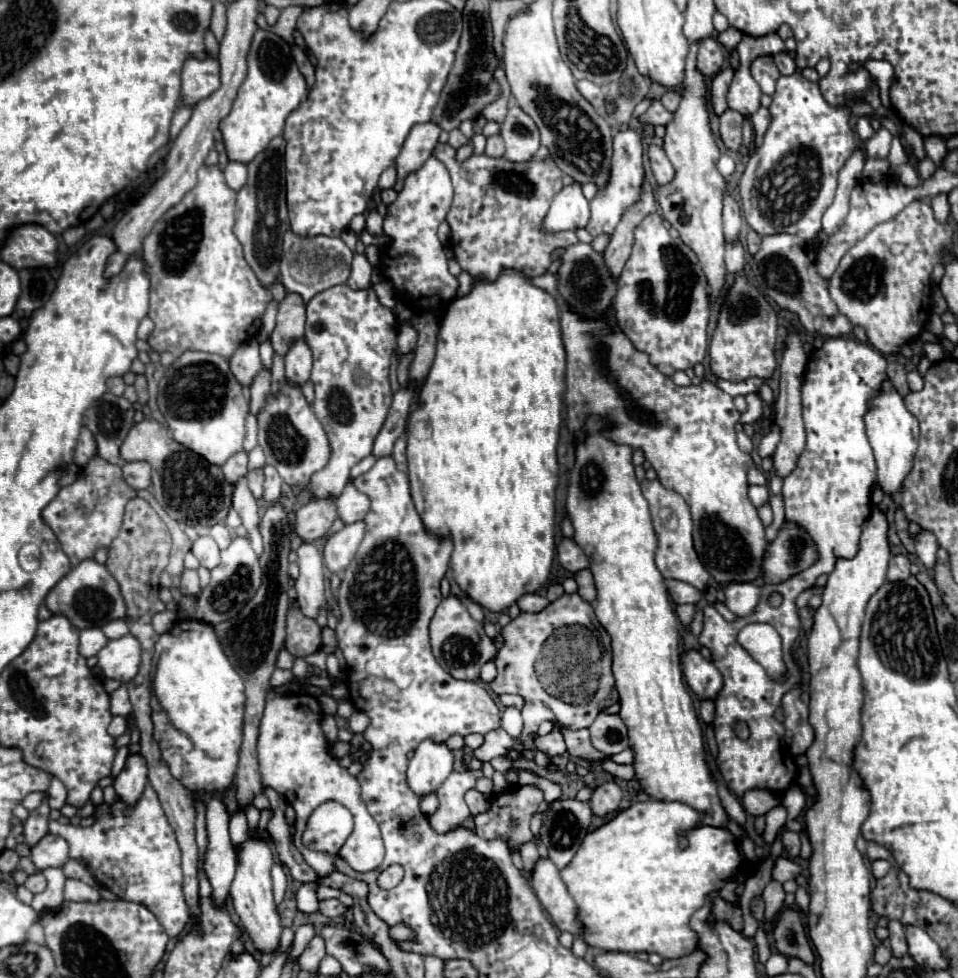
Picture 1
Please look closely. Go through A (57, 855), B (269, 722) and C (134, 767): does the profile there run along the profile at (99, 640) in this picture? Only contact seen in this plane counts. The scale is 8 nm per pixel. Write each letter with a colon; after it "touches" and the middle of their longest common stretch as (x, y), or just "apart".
A: apart
B: apart
C: apart

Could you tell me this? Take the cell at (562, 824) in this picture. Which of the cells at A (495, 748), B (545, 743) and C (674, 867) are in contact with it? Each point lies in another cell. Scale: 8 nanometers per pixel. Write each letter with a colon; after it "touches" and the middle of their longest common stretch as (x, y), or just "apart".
A: apart
B: apart
C: touches (576, 851)

